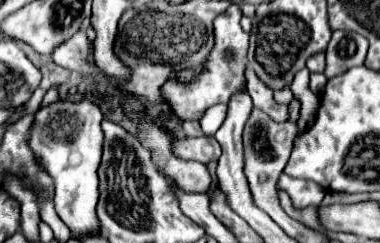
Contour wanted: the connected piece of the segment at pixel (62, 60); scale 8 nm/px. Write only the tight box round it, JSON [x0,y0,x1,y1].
[51,30,95,74]

